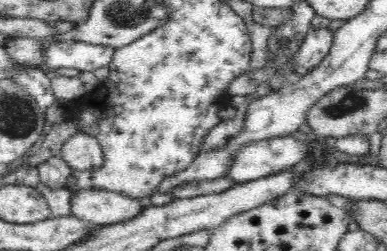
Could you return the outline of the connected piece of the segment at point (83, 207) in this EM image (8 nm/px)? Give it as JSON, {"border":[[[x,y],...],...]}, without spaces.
{"border":[[[95,187],[82,188],[71,197],[72,215],[94,226],[123,222],[144,209],[139,199]]]}

